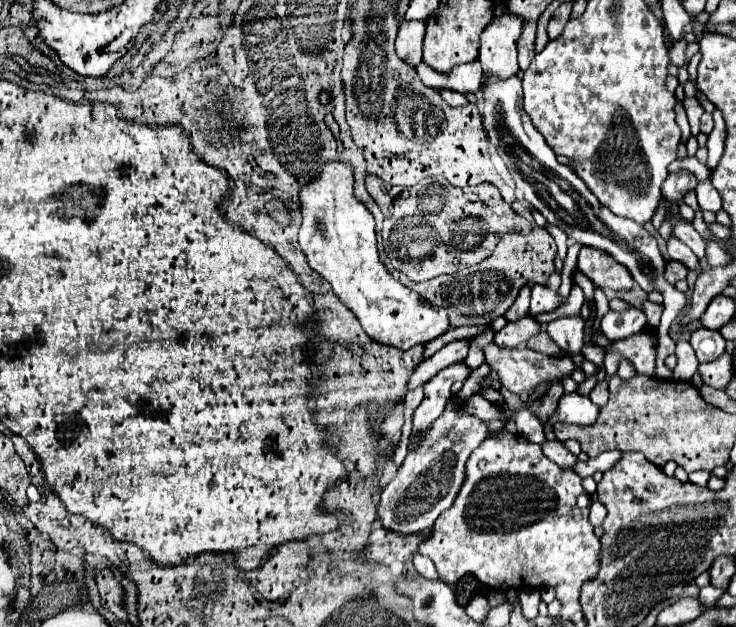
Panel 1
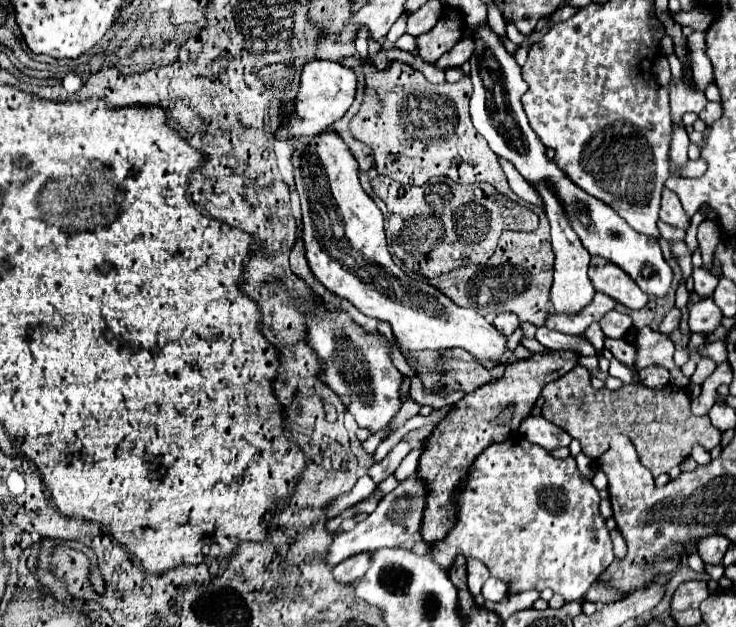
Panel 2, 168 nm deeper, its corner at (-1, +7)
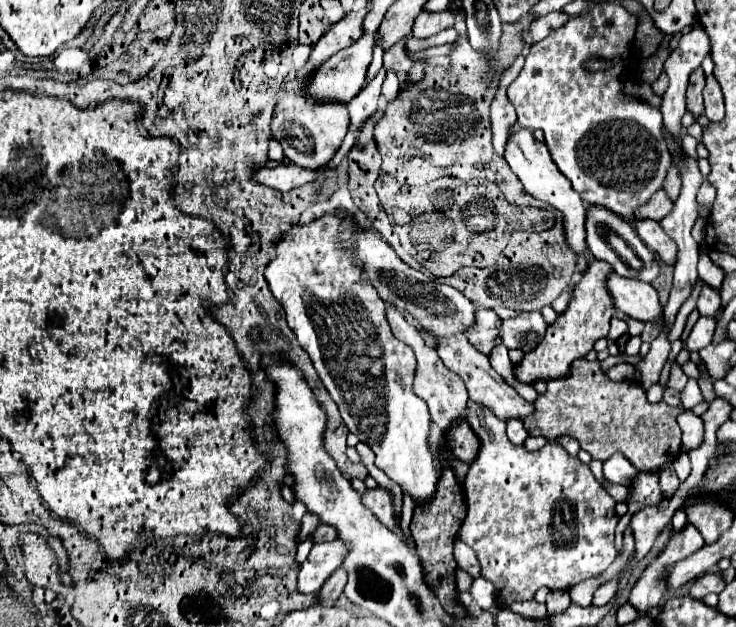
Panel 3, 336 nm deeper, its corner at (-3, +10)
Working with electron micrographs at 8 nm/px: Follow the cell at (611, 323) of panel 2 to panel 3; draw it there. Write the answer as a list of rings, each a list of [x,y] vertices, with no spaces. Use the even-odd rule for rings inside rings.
[[[612,318],[612,320],[610,320],[608,338],[610,338],[610,340],[618,340],[626,330],[628,330],[628,326],[626,326],[626,322],[624,322],[622,318]]]

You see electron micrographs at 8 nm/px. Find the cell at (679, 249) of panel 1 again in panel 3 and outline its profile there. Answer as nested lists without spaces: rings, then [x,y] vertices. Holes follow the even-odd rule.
[[[704,284],[696,308],[698,308],[698,312],[704,314],[704,316],[716,316],[718,308],[720,308],[720,294],[718,294],[718,290],[714,290],[712,286]]]

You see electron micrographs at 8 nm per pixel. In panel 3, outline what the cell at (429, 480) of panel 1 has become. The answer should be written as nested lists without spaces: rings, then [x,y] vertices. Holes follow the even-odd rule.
[[[340,538],[314,544],[306,562],[300,568],[298,590],[302,594],[316,594],[322,588],[322,584],[328,580],[328,576],[336,568],[340,568],[346,556],[348,556],[348,544],[340,542]]]

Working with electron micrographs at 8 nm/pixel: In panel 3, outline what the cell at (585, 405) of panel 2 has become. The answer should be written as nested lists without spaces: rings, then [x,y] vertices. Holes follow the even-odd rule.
[[[586,358],[572,364],[572,378],[548,382],[546,394],[538,396],[534,408],[536,414],[524,418],[530,436],[546,436],[548,440],[564,434],[572,436],[580,442],[582,450],[600,462],[620,452],[638,472],[658,472],[680,454],[682,442],[676,416],[684,408],[668,406],[664,400],[658,404],[648,402],[646,390],[638,380],[612,382],[600,370],[598,362]]]

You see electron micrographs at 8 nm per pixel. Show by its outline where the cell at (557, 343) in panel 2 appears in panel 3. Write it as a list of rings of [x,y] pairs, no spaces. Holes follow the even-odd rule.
[[[522,312],[518,318],[504,320],[500,338],[502,344],[510,348],[520,348],[524,352],[532,350],[534,344],[538,344],[546,334],[548,324],[540,316],[540,312]]]

